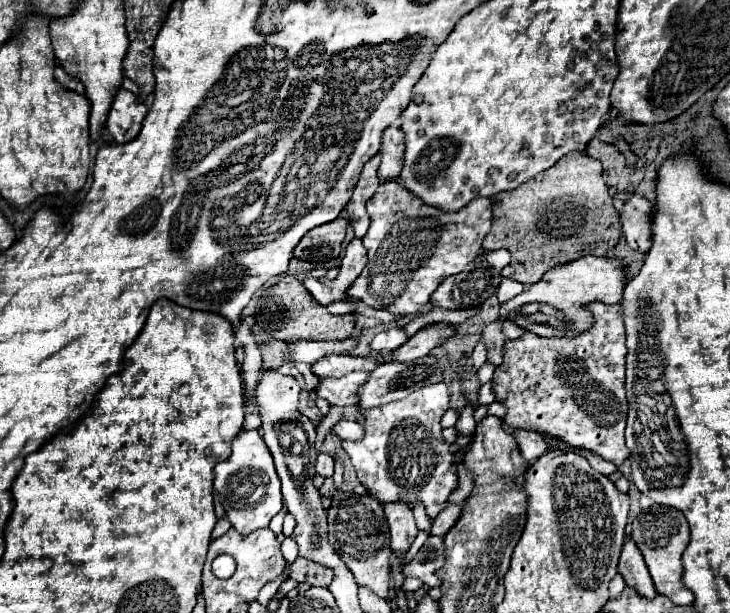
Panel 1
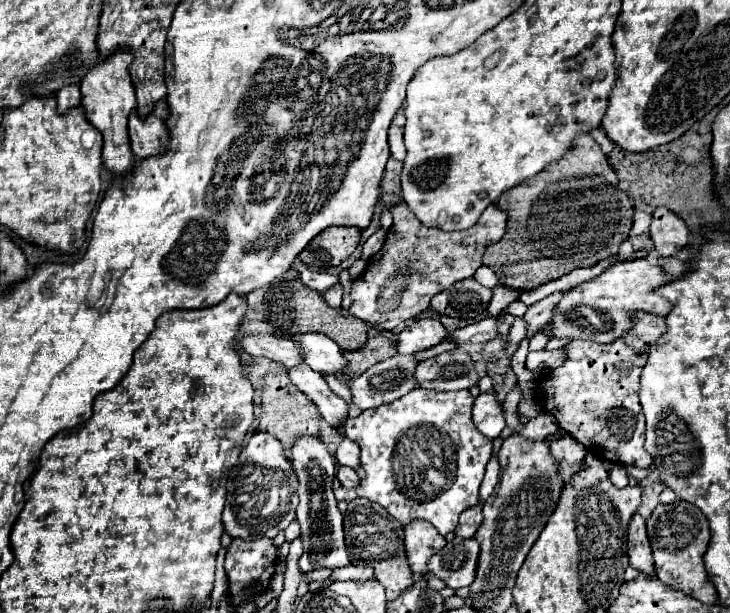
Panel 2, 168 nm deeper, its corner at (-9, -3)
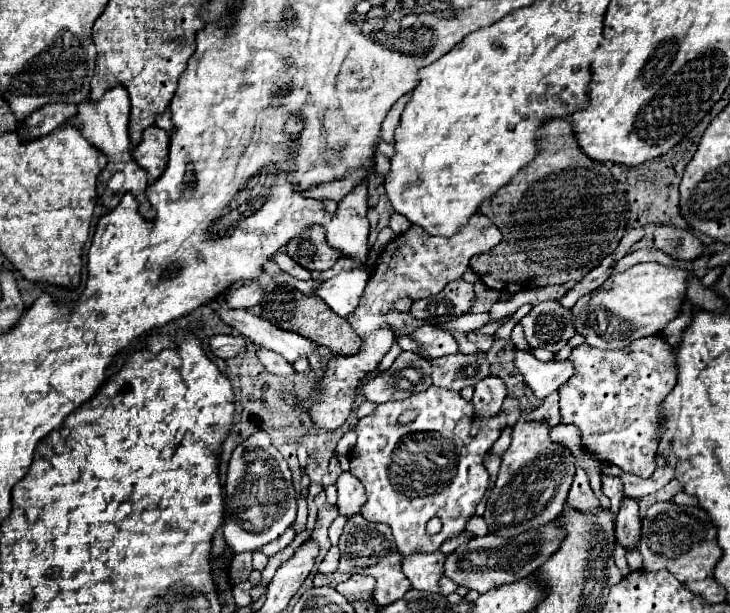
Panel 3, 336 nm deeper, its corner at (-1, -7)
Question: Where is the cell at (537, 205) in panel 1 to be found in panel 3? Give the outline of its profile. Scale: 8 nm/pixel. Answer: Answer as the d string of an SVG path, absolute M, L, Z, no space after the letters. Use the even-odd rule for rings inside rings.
M568 119L546 121L538 131L538 139L544 139L540 153L502 189L498 189L498 193L482 201L478 209L482 215L498 225L504 237L494 249L472 257L470 269L478 273L478 277L490 289L508 295L524 289L574 281L578 275L594 269L606 255L614 253L624 235L624 229L628 227L628 201L624 193L618 193L618 181L612 177L610 169L604 163L592 161L580 151L574 141L572 123Z

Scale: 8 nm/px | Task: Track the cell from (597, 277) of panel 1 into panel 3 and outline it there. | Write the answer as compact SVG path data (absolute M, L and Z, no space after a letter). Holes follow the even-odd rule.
M638 263L624 273L614 273L600 289L580 297L574 305L572 315L576 317L576 331L596 349L622 349L636 339L658 335L674 317L680 315L688 279L688 269L660 263Z

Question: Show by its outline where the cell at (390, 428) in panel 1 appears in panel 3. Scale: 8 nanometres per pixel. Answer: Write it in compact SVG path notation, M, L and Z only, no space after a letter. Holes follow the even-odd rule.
M432 385L426 393L412 395L404 401L378 405L372 415L360 419L358 425L354 427L354 431L358 433L358 443L350 453L350 471L366 487L368 501L362 509L362 515L370 523L386 523L392 529L398 551L404 557L414 553L440 551L446 539L464 533L466 523L476 515L476 505L482 501L484 493L488 491L490 475L482 463L482 457L500 437L502 425L500 419L492 419L478 431L476 437L470 437L470 427L474 417L476 417L474 405L470 401L464 401L458 391ZM408 409L418 411L416 421L410 425L398 425L398 417ZM432 517L438 517L442 521L442 529L436 535L430 535L426 531L426 523Z

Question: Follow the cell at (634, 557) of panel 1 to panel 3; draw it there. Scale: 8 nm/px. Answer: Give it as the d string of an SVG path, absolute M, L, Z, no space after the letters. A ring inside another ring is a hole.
M624 497L620 503L620 511L616 515L616 539L622 547L632 549L640 539L640 517L638 517L638 501Z

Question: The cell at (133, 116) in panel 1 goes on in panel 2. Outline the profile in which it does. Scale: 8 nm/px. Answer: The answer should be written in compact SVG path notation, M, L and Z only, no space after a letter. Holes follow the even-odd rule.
M132 109L128 117L128 129L130 129L130 147L138 159L150 157L154 153L164 153L164 149L168 147L168 133L164 129L164 121L158 119L156 115L140 119L136 109Z

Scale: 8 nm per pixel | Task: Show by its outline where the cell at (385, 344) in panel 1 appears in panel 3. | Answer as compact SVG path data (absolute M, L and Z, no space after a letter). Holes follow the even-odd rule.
M422 325L422 327L418 327L412 333L412 337L420 343L420 347L424 349L424 353L428 357L432 357L432 359L444 357L444 355L454 355L454 353L460 351L456 339L448 331L444 331L440 327L434 327L434 325Z

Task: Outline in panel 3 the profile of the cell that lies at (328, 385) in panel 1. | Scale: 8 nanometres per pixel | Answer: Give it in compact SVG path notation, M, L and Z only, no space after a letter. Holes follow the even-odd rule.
M402 351L386 373L370 379L362 391L368 401L388 403L406 399L412 393L422 393L432 385L432 365L428 359Z

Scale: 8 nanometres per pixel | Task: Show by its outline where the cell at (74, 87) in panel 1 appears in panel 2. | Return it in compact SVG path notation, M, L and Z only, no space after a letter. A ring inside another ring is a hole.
M66 85L66 87L62 87L62 89L56 93L56 99L58 99L60 111L70 109L70 107L78 107L78 105L82 103L80 87L78 87L78 85Z

